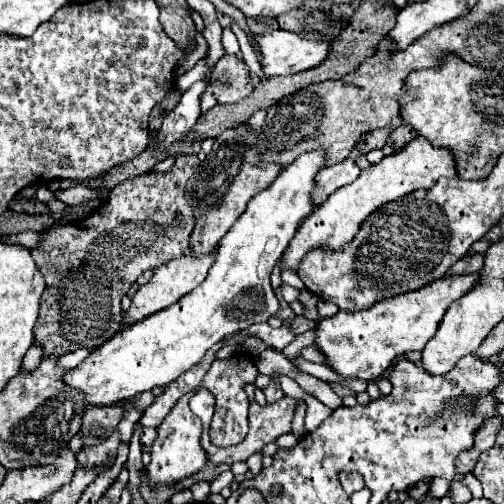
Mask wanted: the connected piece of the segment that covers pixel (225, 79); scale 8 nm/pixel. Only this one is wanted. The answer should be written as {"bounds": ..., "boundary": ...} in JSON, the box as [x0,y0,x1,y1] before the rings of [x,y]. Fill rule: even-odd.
{"bounds":[211,55,253,103],"boundary":[[[225,55],[211,73],[211,87],[219,103],[237,103],[253,91],[249,67],[235,55]]]}

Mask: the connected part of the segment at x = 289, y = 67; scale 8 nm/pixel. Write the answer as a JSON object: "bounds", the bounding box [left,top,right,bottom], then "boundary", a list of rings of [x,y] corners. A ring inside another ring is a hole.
{"bounds":[255,29,331,77],"boundary":[[[275,29],[271,33],[255,33],[257,47],[263,53],[261,65],[265,77],[301,73],[323,63],[331,53],[331,41],[313,41],[301,33]]]}

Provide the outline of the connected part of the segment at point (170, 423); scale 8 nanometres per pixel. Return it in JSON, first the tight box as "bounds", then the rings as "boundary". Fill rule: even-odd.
{"bounds":[147,395,207,483],"boundary":[[[183,395],[169,415],[163,419],[163,423],[157,427],[157,439],[151,447],[151,463],[147,465],[147,473],[151,477],[151,483],[175,483],[185,477],[191,477],[207,463],[207,453],[201,447],[201,419],[191,413],[189,409],[191,395]]]}

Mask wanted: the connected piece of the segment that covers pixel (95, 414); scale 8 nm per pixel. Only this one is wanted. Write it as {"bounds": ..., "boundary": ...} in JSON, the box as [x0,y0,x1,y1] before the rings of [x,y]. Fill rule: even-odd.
{"bounds":[83,407,123,445],"boundary":[[[87,407],[83,415],[83,445],[99,445],[105,441],[123,419],[121,407]]]}

